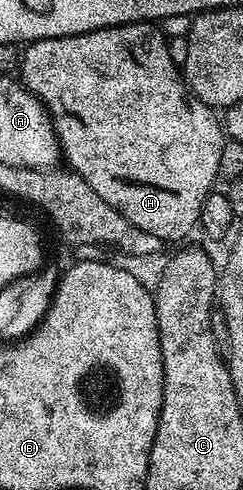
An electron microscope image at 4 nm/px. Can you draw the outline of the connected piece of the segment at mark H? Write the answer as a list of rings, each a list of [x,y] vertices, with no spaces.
[[[130,22],[124,26],[106,26],[100,30],[90,30],[87,34],[74,34],[64,38],[46,38],[40,42],[32,42],[21,54],[21,81],[32,94],[36,94],[39,101],[47,108],[51,115],[51,123],[55,135],[59,137],[59,149],[62,157],[67,158],[66,165],[72,171],[84,178],[89,187],[101,196],[105,203],[112,205],[126,220],[131,221],[137,228],[145,228],[145,232],[153,232],[164,244],[171,242],[182,243],[182,238],[199,225],[201,204],[205,204],[208,194],[212,193],[214,182],[219,178],[221,164],[221,148],[225,141],[224,127],[220,119],[215,119],[216,111],[205,105],[203,101],[192,94],[183,80],[177,58],[171,55],[167,47],[167,38],[158,30],[158,25],[149,22]]]

